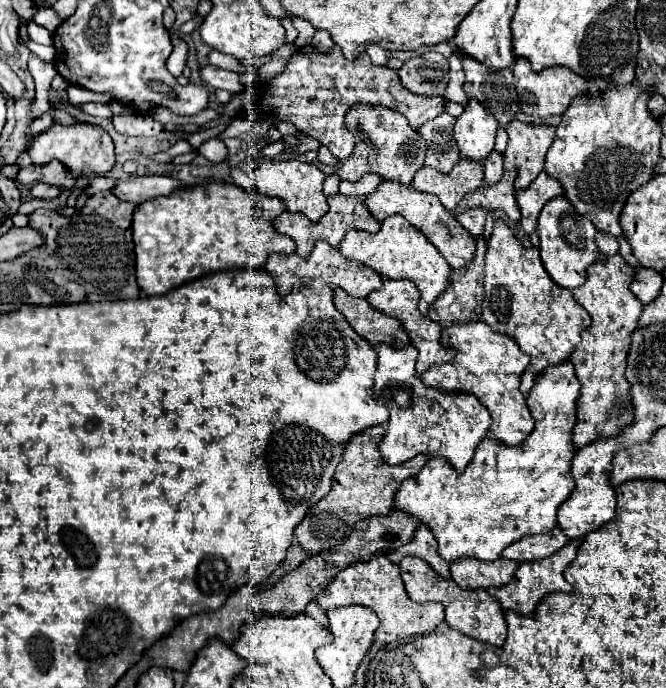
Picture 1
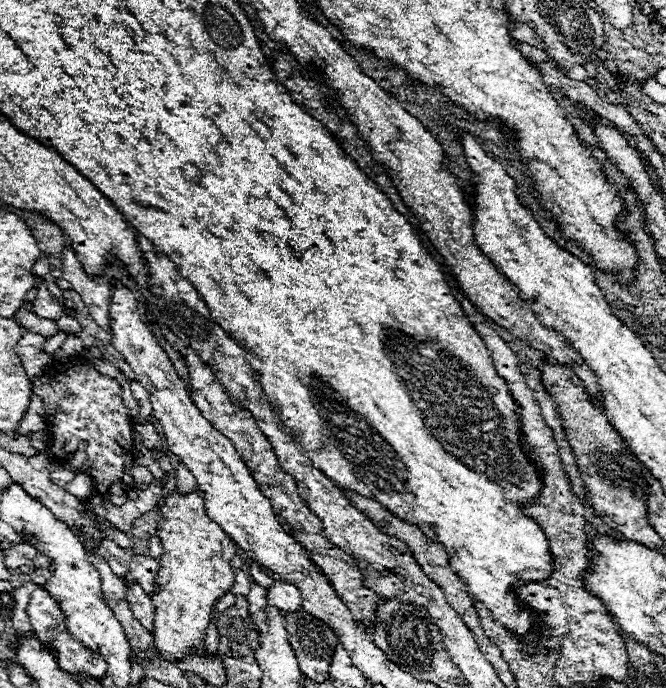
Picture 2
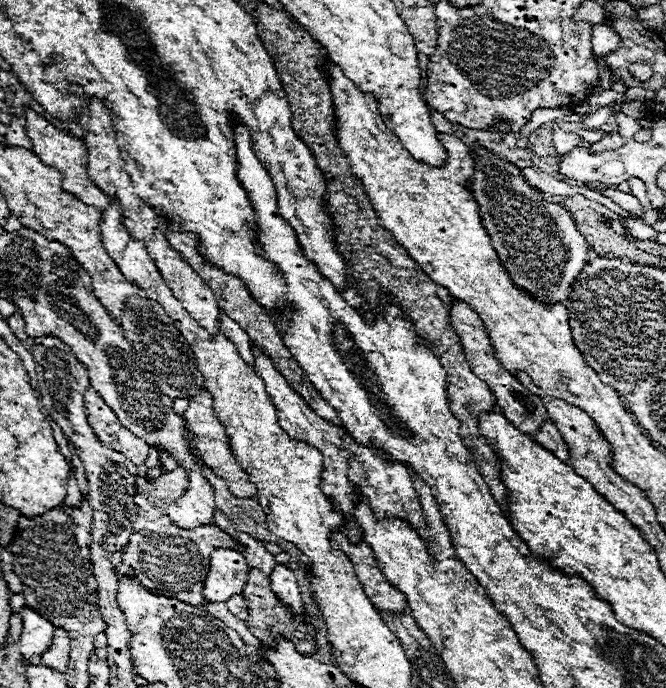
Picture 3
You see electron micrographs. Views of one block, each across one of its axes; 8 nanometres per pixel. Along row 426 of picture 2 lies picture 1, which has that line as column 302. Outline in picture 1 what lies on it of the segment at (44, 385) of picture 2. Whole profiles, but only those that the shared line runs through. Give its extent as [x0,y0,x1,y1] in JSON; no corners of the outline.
[256,46,446,158]

